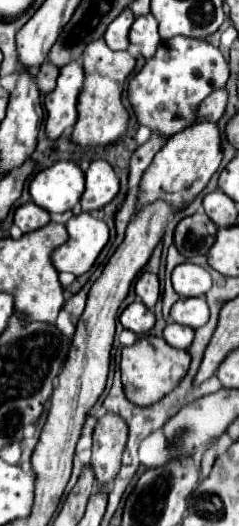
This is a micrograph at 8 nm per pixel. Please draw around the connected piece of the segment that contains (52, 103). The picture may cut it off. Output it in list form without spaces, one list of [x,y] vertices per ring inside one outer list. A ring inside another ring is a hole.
[[[68,63],[60,69],[58,85],[52,93],[46,95],[44,107],[48,111],[46,119],[46,137],[56,141],[68,127],[76,123],[78,111],[78,93],[84,83],[84,69],[80,63]]]

